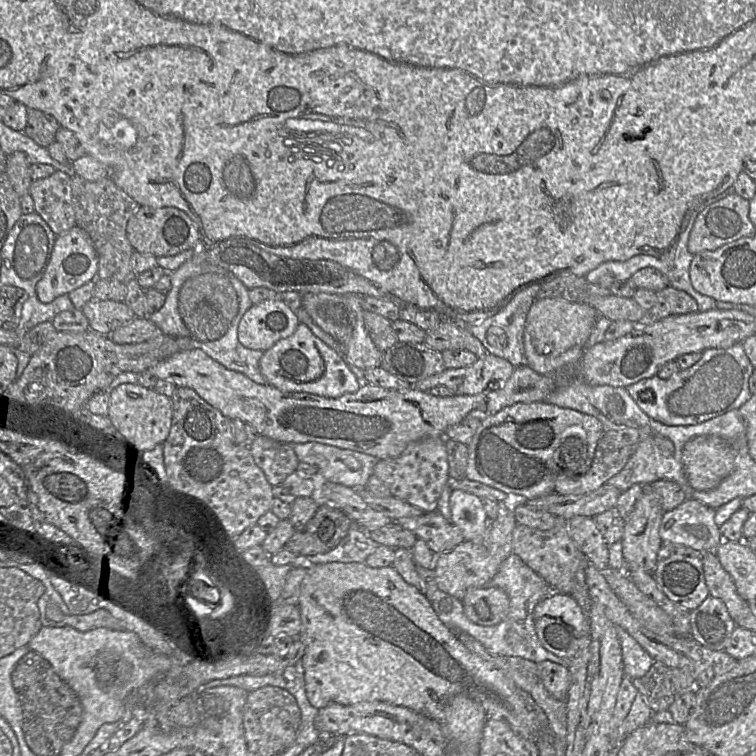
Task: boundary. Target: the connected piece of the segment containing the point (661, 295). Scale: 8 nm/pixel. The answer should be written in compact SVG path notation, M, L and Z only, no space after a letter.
M671 285L656 292L654 306L645 311L643 317L635 324L649 325L670 315L698 312L696 300L683 290Z

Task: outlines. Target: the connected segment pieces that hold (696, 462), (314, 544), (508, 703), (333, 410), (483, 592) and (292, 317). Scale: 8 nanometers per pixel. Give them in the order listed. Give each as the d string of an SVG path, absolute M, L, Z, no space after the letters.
M697 436L685 443L681 460L689 487L708 491L733 471L735 452L718 436Z
M320 505L303 530L297 530L284 548L296 556L323 554L334 549L348 534L352 521L342 511Z
M340 562L314 565L312 568L307 569L307 574L302 581L297 606L301 616L301 630L298 639L303 645L302 664L304 668L303 674L306 695L311 705L318 710L334 703L349 706L361 702L384 702L407 708L416 713L425 714L436 720L440 717L442 705L449 698L455 695L465 695L481 703L490 719L506 721L517 734L529 739L536 739L539 736L541 732L541 721L534 711L530 711L527 708L514 682L501 670L495 668L477 654L465 648L439 619L432 603L427 599L426 595L421 593L416 587L408 584L393 567L373 568L364 563Z
M198 348L177 352L146 371L150 371L160 380L173 383L176 387L193 389L224 416L249 424L259 435L287 444L317 442L368 454L379 460L397 457L415 441L427 437L443 437L449 427L465 420L477 418L482 421L516 403L542 402L558 386L558 377L538 374L528 366L516 366L505 383L475 395L440 397L416 388L393 390L364 384L357 392L346 393L337 398L326 398L309 393L284 392L268 384L257 384L242 373L227 369Z
M484 586L469 590L462 599L466 617L475 625L491 627L502 622L508 612L509 597L500 588Z
M265 300L253 304L240 318L237 337L246 348L270 349L277 341L291 336L300 320L283 300Z

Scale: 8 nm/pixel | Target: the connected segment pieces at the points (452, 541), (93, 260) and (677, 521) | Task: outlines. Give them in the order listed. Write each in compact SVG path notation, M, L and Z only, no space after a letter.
M438 511L394 522L413 532L417 539L423 540L435 554L448 552L465 541L459 528Z
M78 226L56 237L49 263L36 284L36 294L43 303L50 303L61 295L81 287L96 278L98 255L88 234Z
M688 497L676 508L664 512L659 527L662 543L682 545L701 552L714 551L723 541L714 516L714 509Z

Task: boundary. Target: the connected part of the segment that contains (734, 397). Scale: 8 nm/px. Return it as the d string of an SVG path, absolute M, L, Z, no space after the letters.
M741 343L729 348L709 348L691 367L680 369L668 379L657 375L626 387L640 409L650 418L668 426L696 425L728 411L739 409L752 393L749 378L754 370Z

